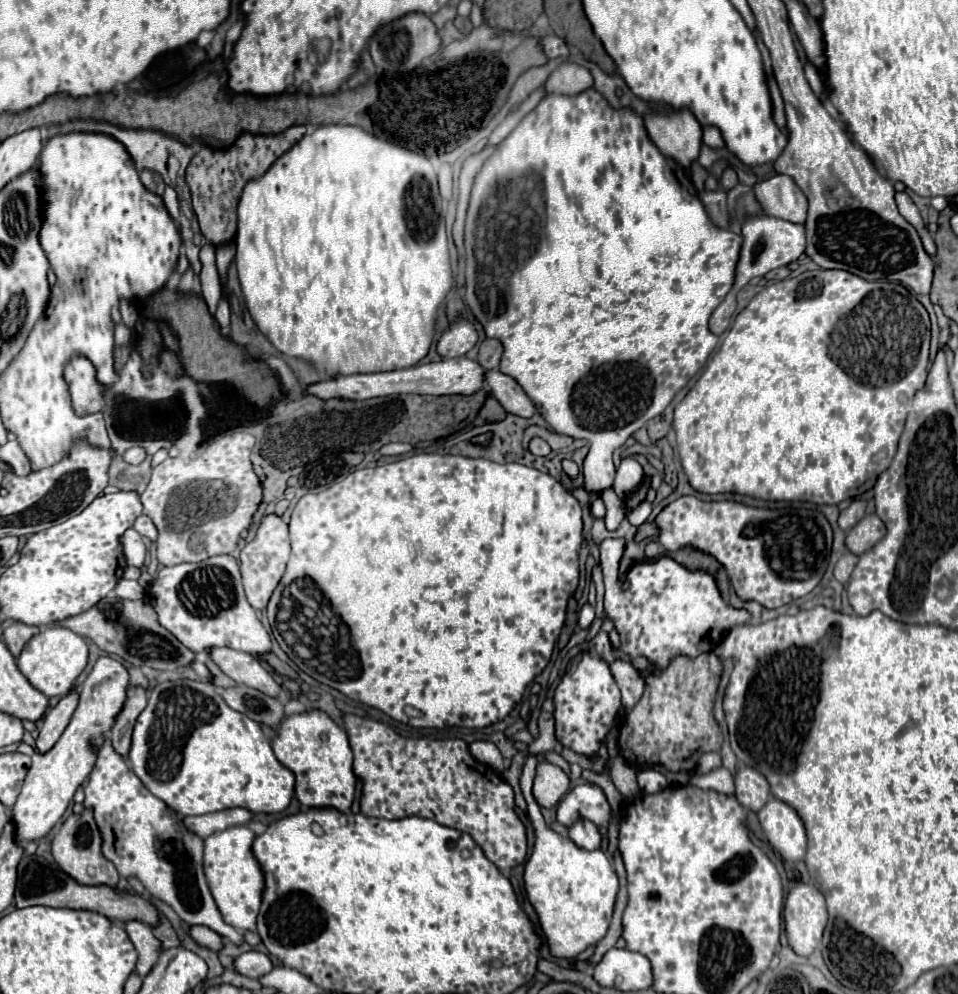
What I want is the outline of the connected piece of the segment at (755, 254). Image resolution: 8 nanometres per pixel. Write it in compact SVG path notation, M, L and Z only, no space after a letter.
M746 217L742 225L742 237L744 237L744 243L736 265L736 285L732 293L742 289L754 275L766 275L772 269L794 263L806 251L804 225L790 223L776 217Z

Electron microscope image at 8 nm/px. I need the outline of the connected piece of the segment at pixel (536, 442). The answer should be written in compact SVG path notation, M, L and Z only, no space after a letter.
M534 437L534 439L530 441L530 451L532 451L534 455L542 455L542 457L546 457L552 449L550 449L550 445L548 445L544 439Z

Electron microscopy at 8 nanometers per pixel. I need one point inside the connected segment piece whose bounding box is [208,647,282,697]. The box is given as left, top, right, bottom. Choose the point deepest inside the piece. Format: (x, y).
(244, 668)

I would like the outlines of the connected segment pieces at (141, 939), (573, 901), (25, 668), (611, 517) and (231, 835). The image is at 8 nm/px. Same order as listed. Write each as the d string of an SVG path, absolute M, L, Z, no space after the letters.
M126 921L124 929L130 937L130 941L136 947L138 953L138 963L136 963L136 973L140 977L146 977L148 971L154 967L154 963L158 961L158 951L160 951L160 943L158 939L152 935L150 927L142 921Z
M528 755L520 777L520 789L524 793L532 825L536 829L534 851L524 869L524 887L528 901L532 903L532 907L540 917L540 925L546 935L550 953L554 957L570 959L582 953L586 947L596 945L606 935L618 895L618 875L604 851L582 849L570 837L562 837L546 825L540 807L532 797L532 781L536 765L538 765L536 755Z
M46 627L26 643L16 663L24 677L46 697L64 697L88 663L88 645L66 627Z
M606 489L606 493L602 493L600 495L602 499L604 499L604 503L606 503L606 519L604 519L604 523L606 523L606 529L608 531L614 531L614 529L618 529L616 525L624 519L624 515L626 515L626 507L624 507L624 503L620 501L620 499L610 499L610 491Z
M236 825L204 839L204 873L212 897L228 925L238 931L256 931L256 917L264 893L264 871L252 853L256 833L246 825Z

